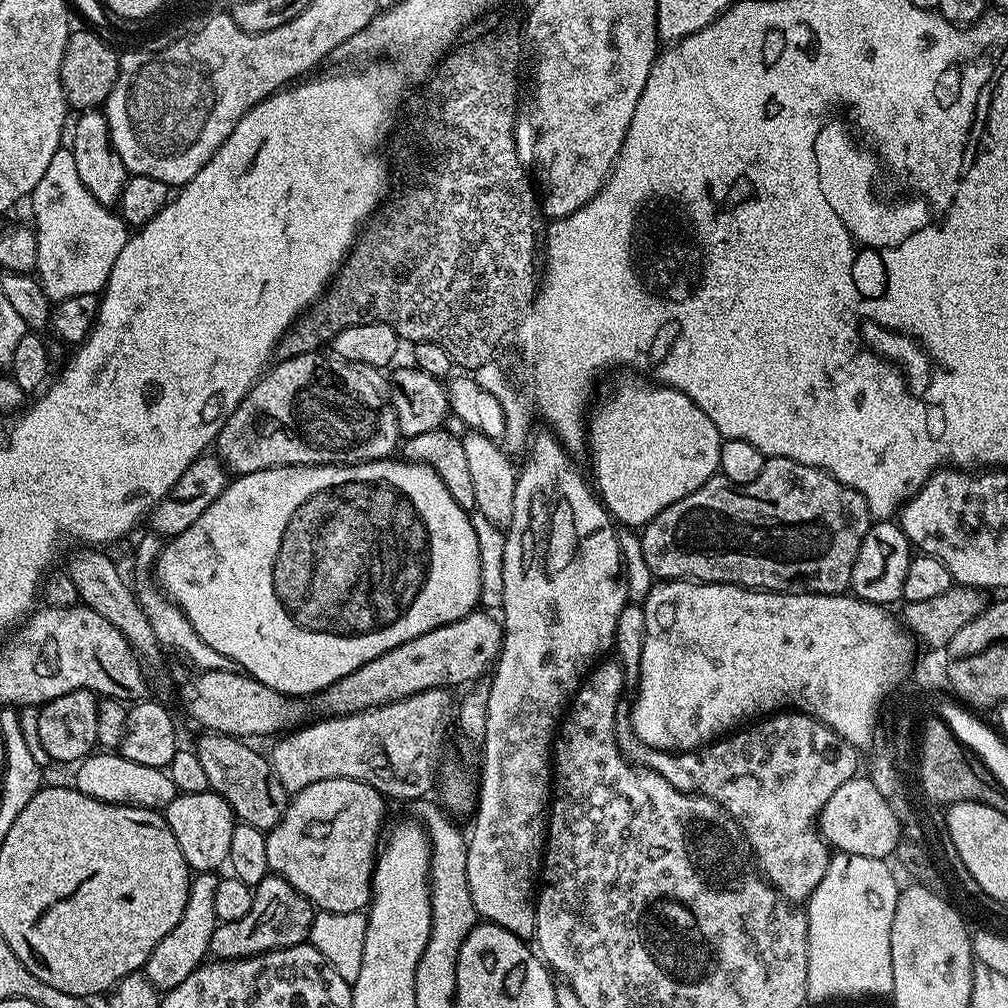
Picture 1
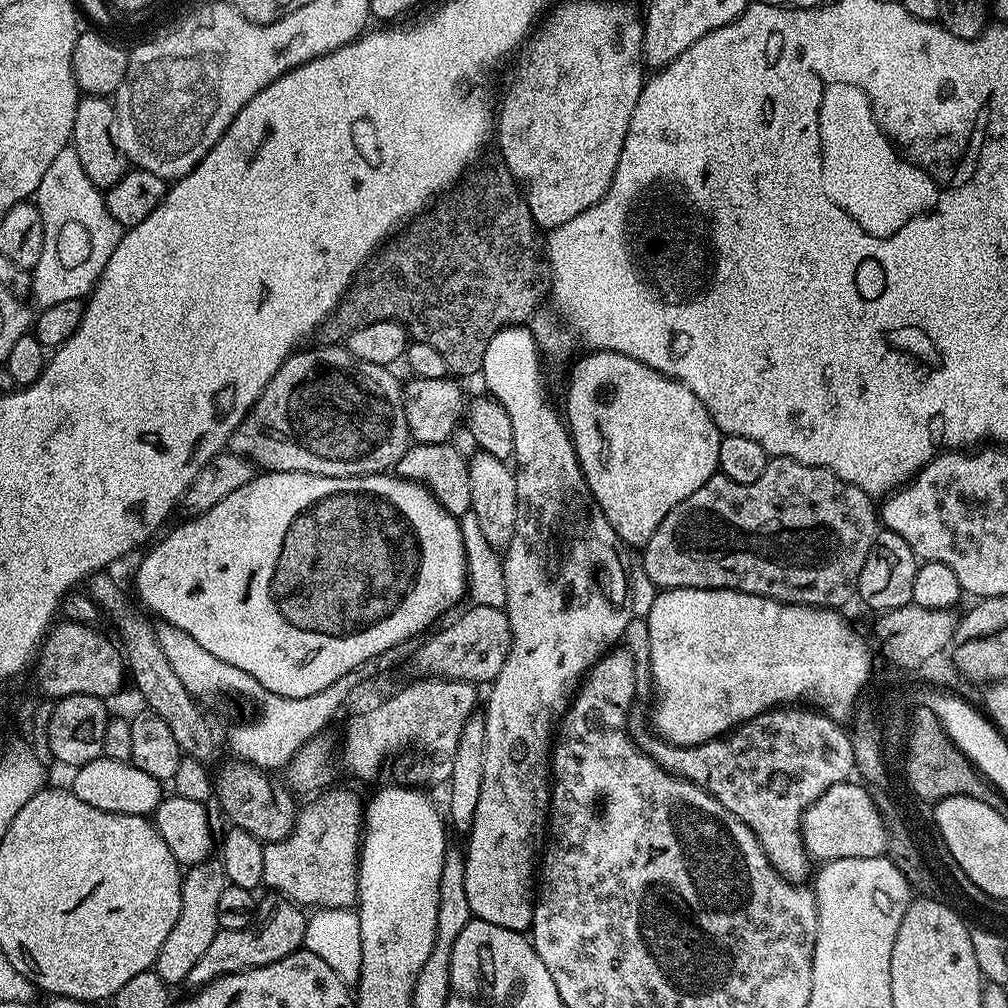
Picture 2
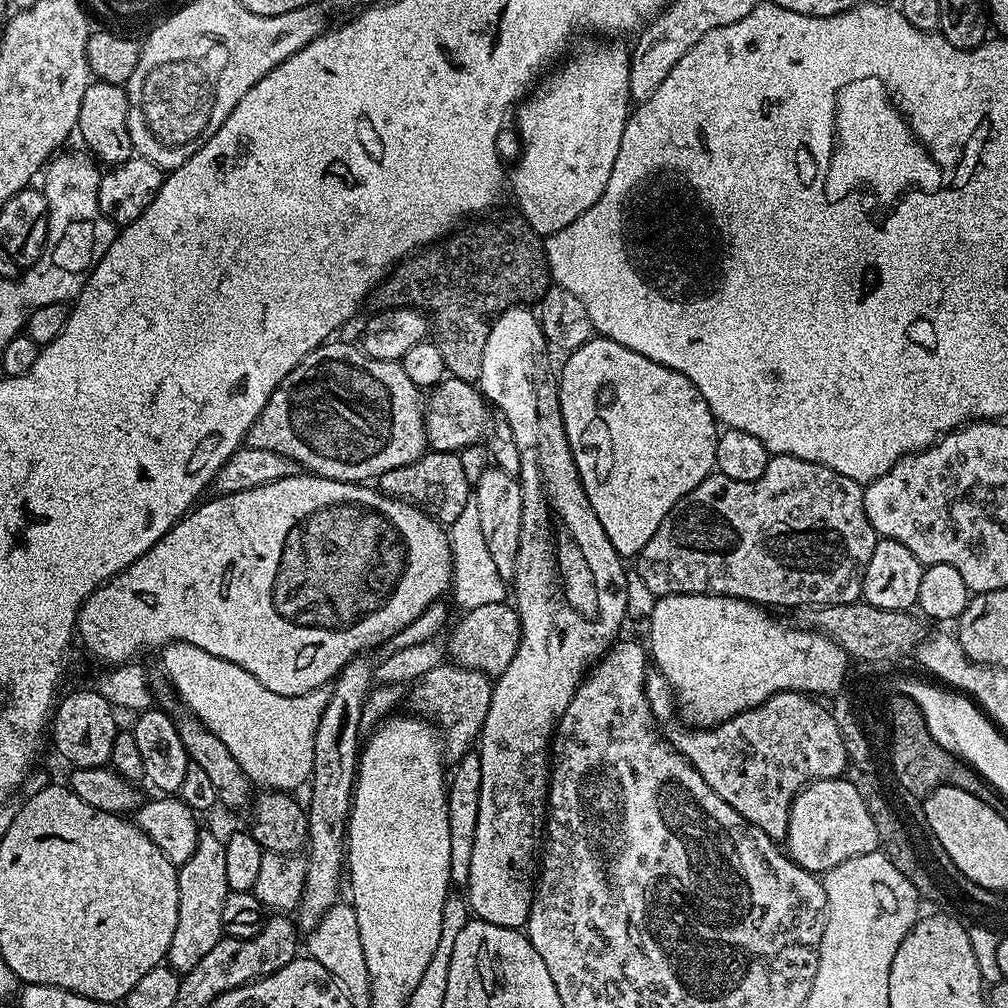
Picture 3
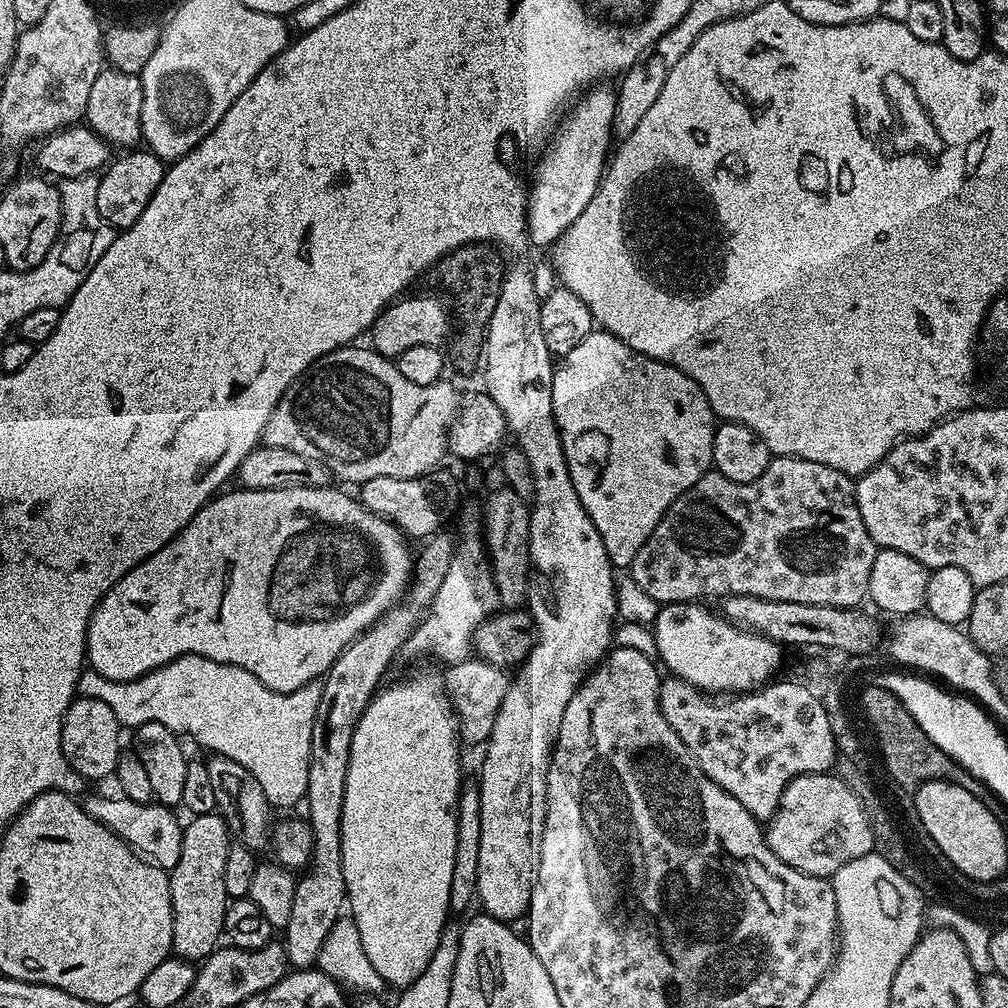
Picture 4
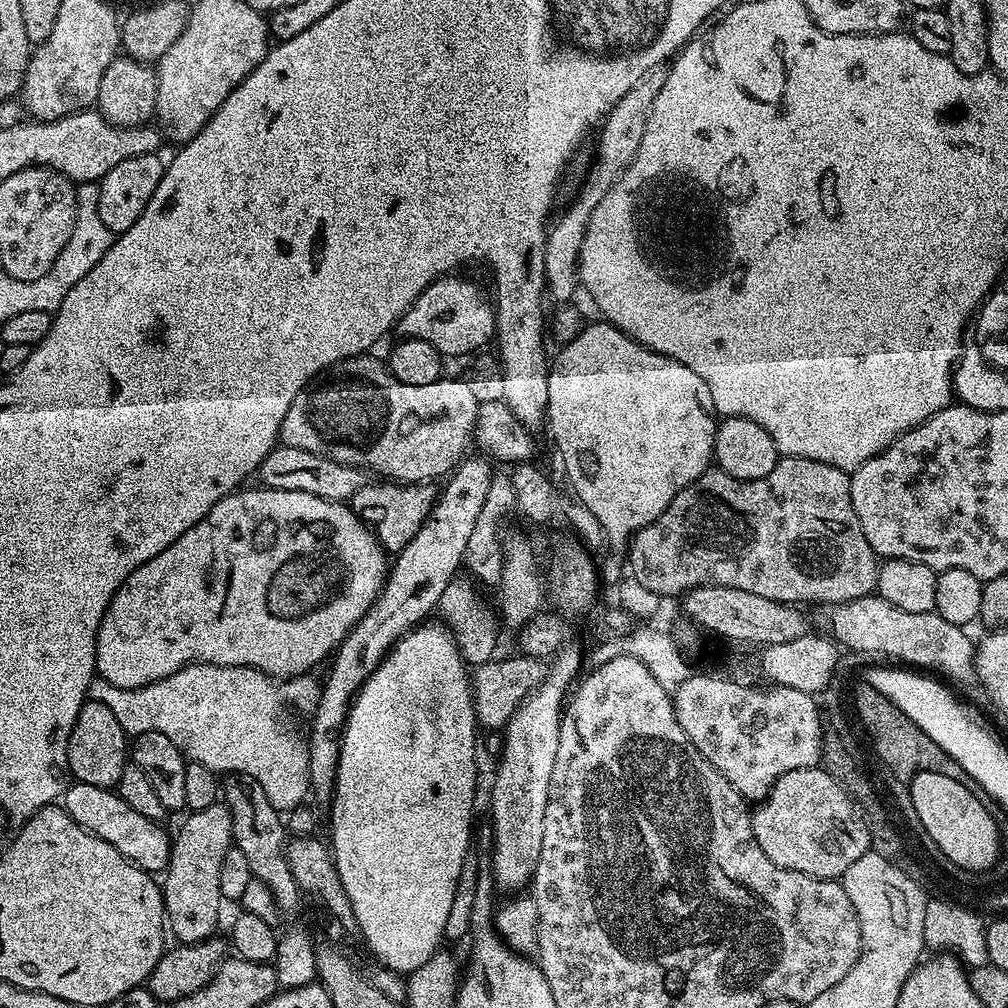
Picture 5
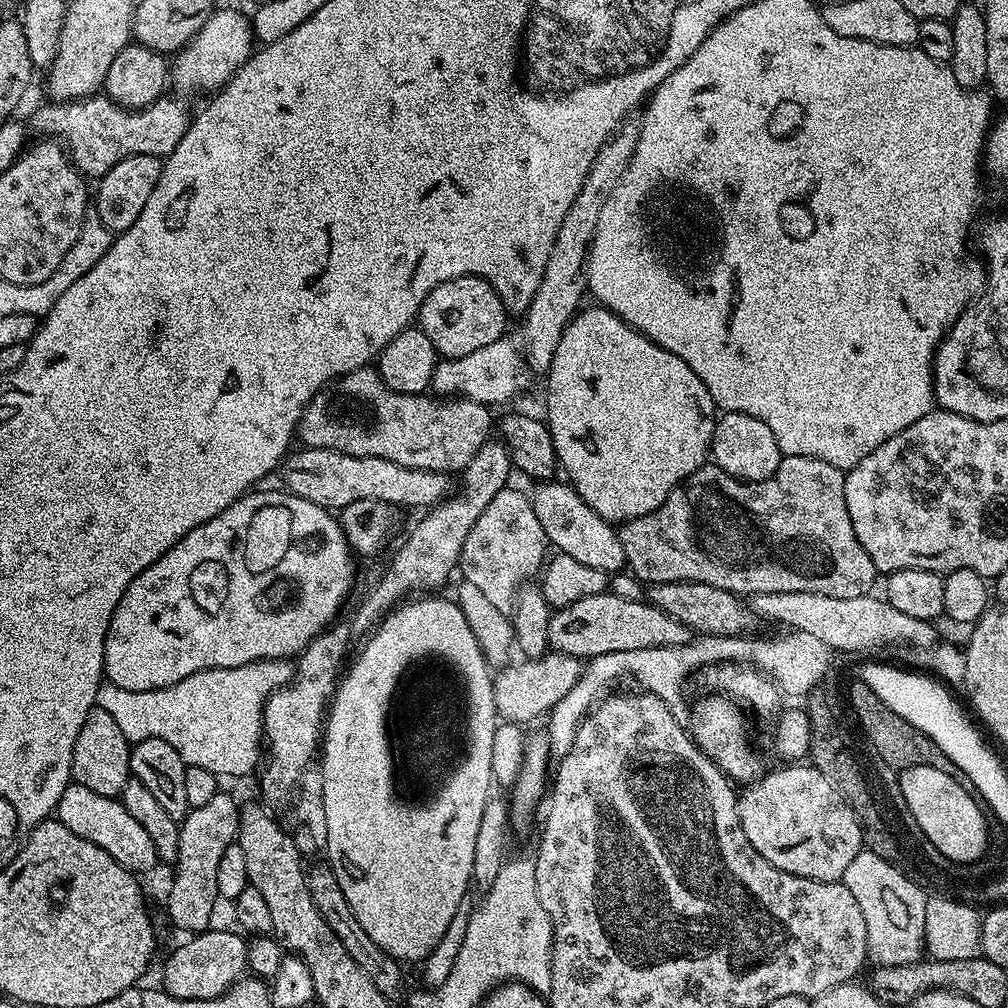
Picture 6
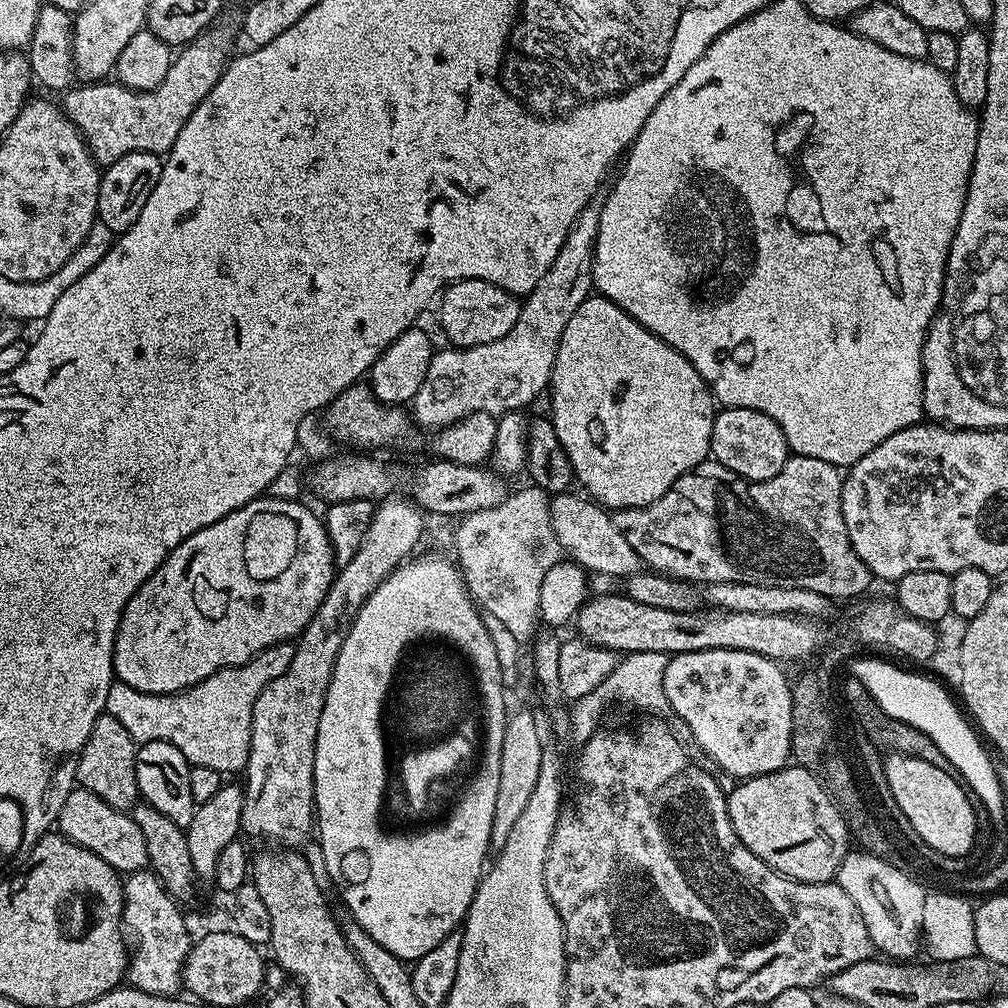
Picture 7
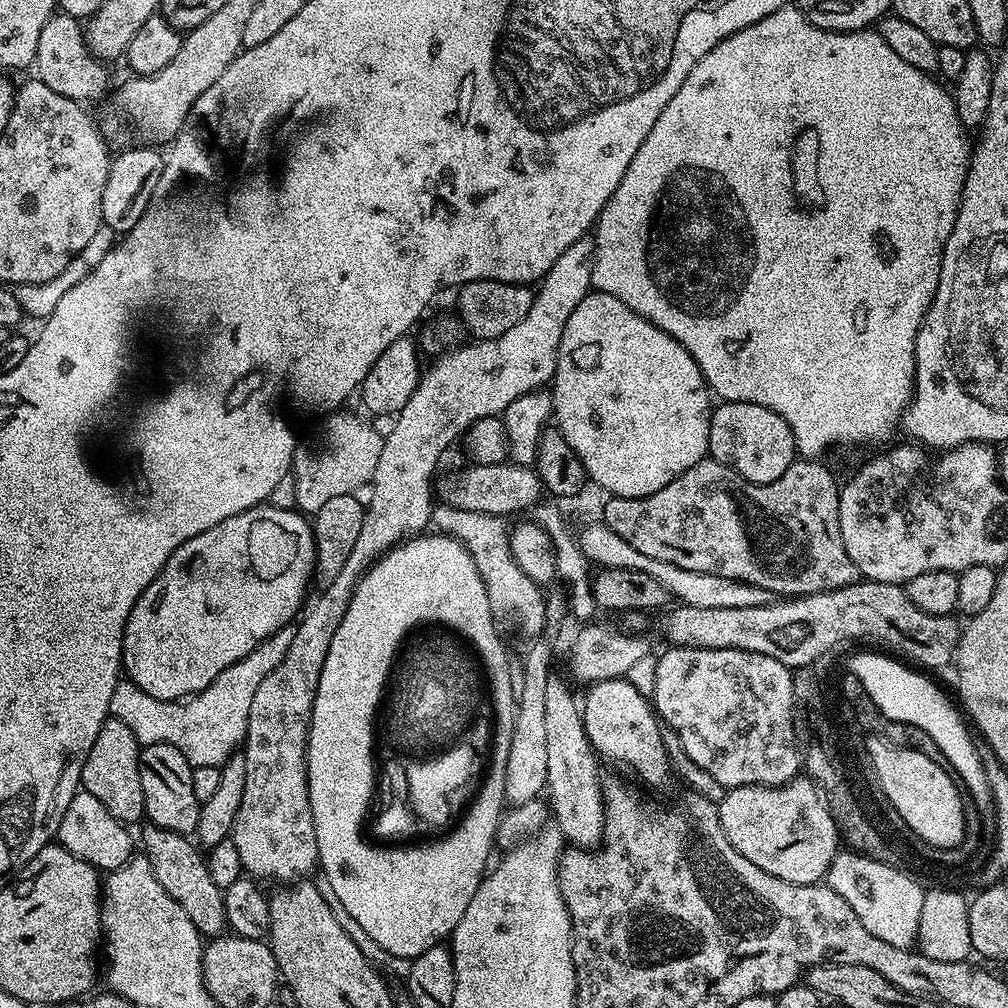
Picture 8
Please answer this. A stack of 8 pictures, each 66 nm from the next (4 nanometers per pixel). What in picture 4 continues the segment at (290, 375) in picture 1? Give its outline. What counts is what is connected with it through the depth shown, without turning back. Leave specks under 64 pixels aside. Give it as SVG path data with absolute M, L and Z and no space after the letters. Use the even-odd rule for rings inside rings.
M371 347L339 348L316 361L314 367L297 378L282 394L270 422L266 422L263 443L294 450L305 458L322 462L333 477L349 480L353 486L365 484L370 478L416 478L441 467L440 459L448 452L448 429L456 420L462 403L448 378L436 384L418 386L398 370L395 359L388 359Z

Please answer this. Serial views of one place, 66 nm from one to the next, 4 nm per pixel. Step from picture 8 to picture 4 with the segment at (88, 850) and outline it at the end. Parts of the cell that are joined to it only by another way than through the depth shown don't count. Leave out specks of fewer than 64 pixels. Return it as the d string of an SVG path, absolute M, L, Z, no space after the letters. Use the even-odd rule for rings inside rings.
M119 794L83 797L82 803L90 818L94 818L99 824L118 834L118 838L125 840L144 859L151 860L165 870L178 866L178 854L182 852L184 830L181 821L176 821L176 816L172 813L175 811L169 805L159 802L143 804L126 800Z

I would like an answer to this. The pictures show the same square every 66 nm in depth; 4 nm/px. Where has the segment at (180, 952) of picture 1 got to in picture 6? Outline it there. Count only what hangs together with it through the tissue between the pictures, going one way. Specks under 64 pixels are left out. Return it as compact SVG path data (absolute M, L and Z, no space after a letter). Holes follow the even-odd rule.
M217 790L210 802L191 809L179 821L176 877L168 892L168 916L184 934L199 934L213 923L212 911L218 905L218 862L226 846L237 843L240 830L240 804L230 793Z

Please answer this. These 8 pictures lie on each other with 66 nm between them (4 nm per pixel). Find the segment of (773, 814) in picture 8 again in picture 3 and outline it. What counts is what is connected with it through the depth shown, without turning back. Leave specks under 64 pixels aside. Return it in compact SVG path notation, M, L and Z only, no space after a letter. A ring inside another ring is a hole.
M847 778L813 780L792 799L786 852L799 868L823 874L850 858L877 851L878 845L878 831L867 803Z

